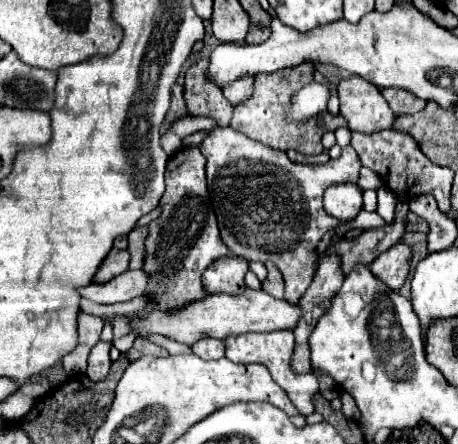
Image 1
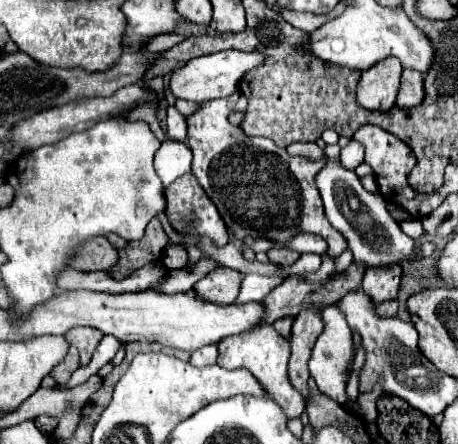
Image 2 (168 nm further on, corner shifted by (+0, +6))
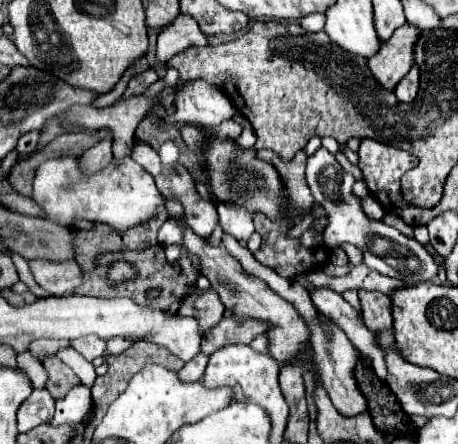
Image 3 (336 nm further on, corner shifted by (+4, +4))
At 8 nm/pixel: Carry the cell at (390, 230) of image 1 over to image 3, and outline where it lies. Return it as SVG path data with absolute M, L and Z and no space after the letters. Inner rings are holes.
M232 316L230 318L222 318L220 324L216 324L214 328L210 328L206 332L206 336L202 338L202 346L200 352L210 356L214 354L218 348L228 346L228 344L250 344L258 334L264 334L270 326L262 324L262 322L244 322L238 324Z

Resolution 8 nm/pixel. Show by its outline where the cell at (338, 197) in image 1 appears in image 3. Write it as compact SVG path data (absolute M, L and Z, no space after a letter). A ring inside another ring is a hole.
M320 148L314 156L308 158L306 180L308 180L308 186L310 186L316 202L322 204L328 212L330 224L322 234L324 244L328 248L350 242L364 252L364 264L368 268L372 268L384 276L404 280L406 284L420 284L420 282L426 282L426 280L432 280L438 276L438 264L434 262L432 256L428 256L428 252L422 244L418 244L414 238L406 238L396 228L386 226L384 222L366 218L366 214L360 208L360 198L352 196L352 186L356 182L354 176L348 174L326 148Z

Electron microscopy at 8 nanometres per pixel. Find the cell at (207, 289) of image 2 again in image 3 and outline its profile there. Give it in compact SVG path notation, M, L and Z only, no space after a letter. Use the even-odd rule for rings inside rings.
M212 288L206 292L200 292L200 290L192 292L180 304L180 310L178 310L178 316L196 318L202 334L208 332L212 326L216 326L222 320L222 314L224 314L224 306Z

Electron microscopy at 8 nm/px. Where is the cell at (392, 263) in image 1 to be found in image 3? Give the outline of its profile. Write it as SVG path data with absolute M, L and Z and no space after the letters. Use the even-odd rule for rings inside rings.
M360 290L360 310L364 324L372 334L380 334L384 330L392 328L392 302L388 294L382 292L366 292Z

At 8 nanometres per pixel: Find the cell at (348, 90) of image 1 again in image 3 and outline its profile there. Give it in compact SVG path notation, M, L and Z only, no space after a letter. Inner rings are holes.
M412 24L400 26L392 38L384 44L380 44L380 50L368 58L368 66L376 80L388 90L394 90L394 86L406 76L406 72L414 64L414 46L420 36L420 30Z

